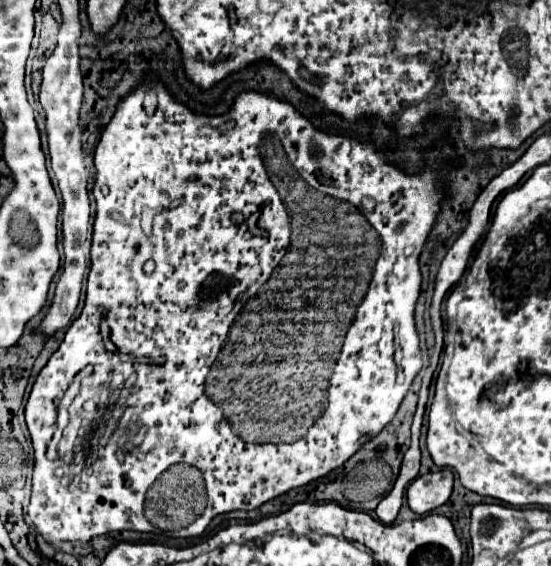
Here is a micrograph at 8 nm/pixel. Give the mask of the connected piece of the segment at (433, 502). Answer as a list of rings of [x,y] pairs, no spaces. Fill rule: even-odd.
[[[440,469],[436,473],[426,473],[416,477],[416,481],[410,483],[406,491],[408,507],[414,513],[422,515],[444,505],[452,493],[452,483],[454,477],[448,469]]]

